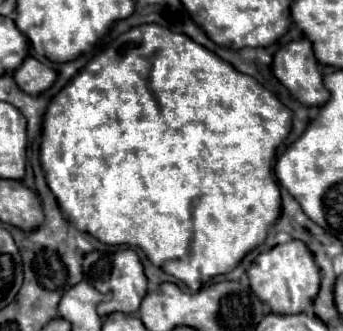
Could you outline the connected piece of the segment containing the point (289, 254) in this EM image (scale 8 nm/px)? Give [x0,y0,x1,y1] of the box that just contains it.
[247,240,319,314]

